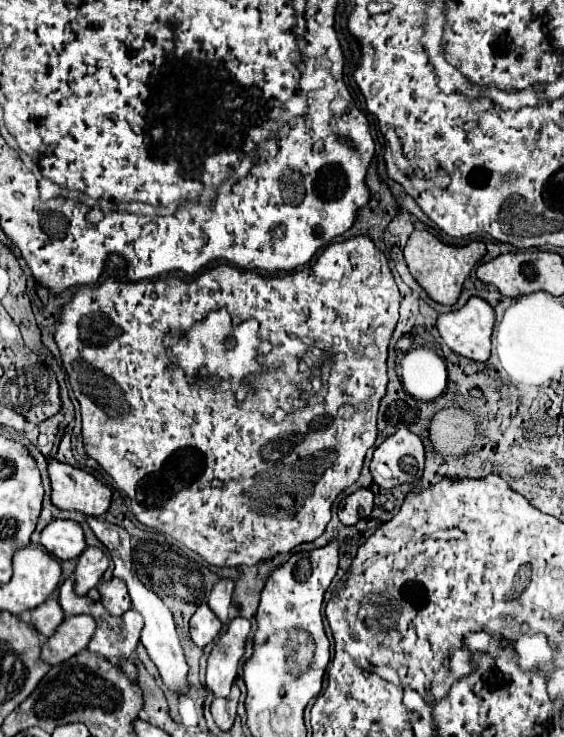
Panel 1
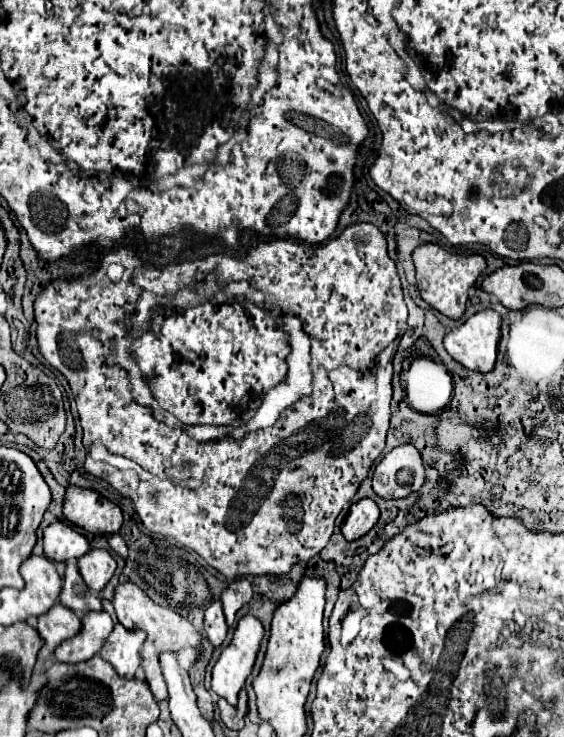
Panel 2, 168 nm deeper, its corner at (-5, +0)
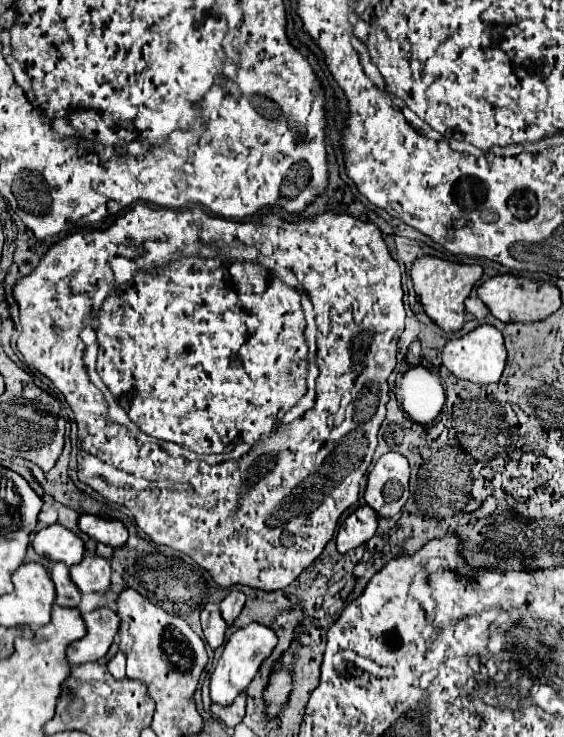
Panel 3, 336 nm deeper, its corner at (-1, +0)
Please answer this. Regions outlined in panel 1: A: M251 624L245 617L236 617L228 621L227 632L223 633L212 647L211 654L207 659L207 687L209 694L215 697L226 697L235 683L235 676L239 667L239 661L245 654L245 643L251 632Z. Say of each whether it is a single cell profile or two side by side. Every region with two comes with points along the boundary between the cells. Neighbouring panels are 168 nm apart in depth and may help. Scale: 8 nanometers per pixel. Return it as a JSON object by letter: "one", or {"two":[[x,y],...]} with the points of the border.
{"A":"one"}

